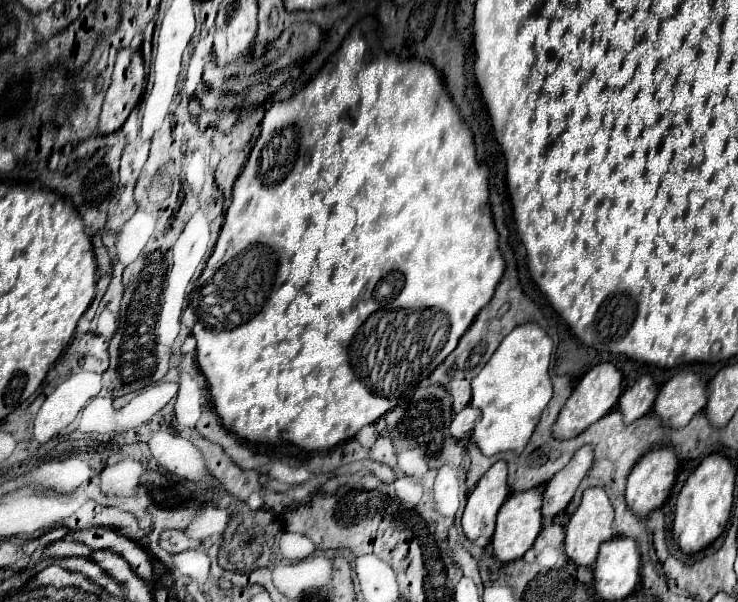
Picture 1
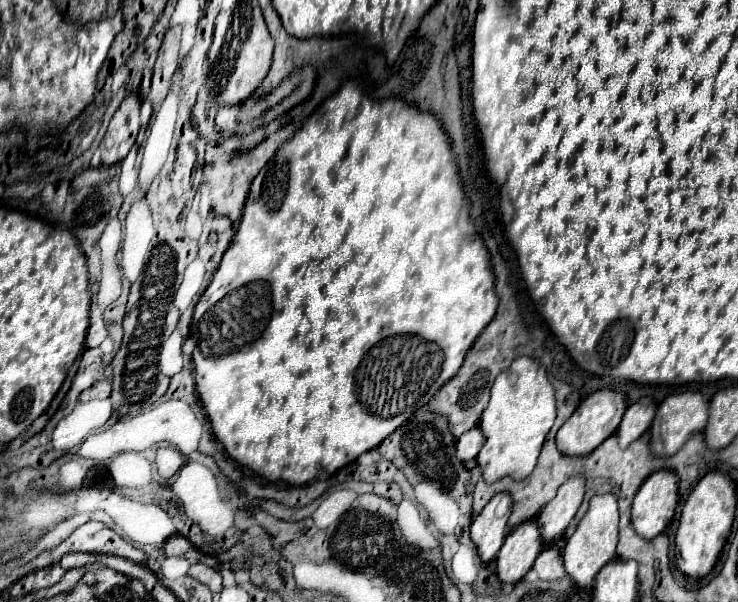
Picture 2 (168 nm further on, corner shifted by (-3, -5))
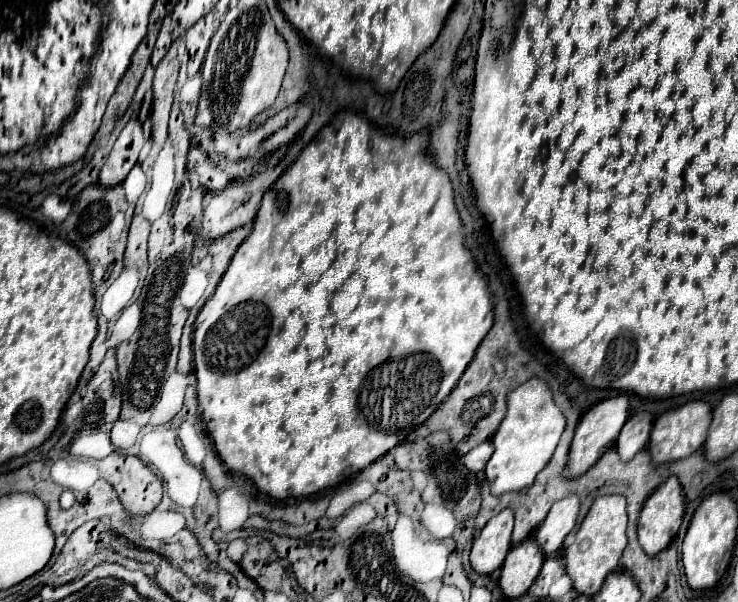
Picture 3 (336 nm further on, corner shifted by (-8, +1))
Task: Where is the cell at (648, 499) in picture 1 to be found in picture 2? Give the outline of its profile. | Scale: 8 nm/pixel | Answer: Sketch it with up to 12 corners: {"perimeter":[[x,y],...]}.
{"perimeter":[[646,478],[634,496],[632,526],[652,540],[674,516],[678,478]]}

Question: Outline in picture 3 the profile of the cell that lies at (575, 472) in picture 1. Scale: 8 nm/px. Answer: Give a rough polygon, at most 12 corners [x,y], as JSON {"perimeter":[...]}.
{"perimeter":[[579,498],[553,504],[535,532],[545,556],[561,548],[575,526]]}

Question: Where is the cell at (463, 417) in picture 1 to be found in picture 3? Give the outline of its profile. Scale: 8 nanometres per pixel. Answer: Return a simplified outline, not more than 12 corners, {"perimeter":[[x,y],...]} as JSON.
{"perimeter":[[485,440],[471,452],[463,462],[469,472],[485,470],[493,454],[491,440]]}

